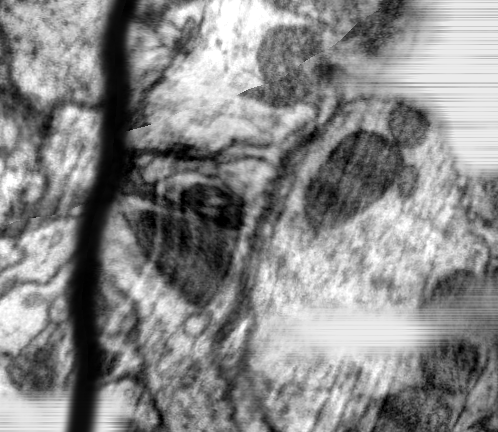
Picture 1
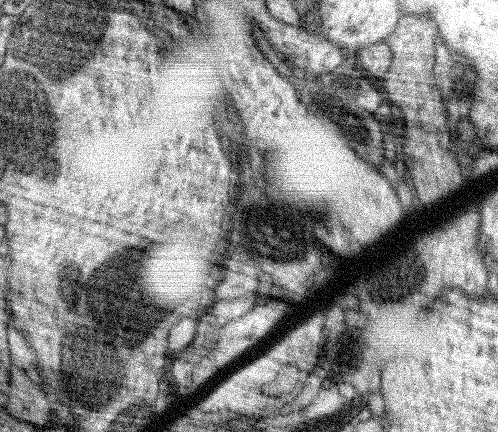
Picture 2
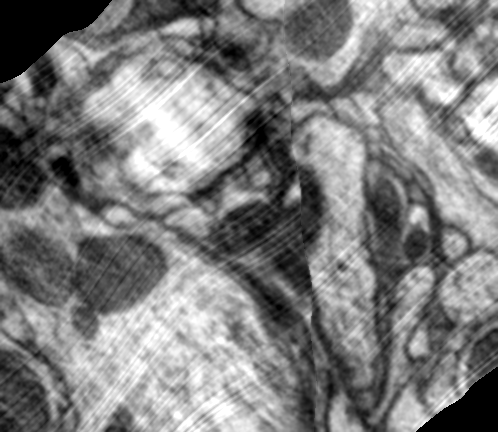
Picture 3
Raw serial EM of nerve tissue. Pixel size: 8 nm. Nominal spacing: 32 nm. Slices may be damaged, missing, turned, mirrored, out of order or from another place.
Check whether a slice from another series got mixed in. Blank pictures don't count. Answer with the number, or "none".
none

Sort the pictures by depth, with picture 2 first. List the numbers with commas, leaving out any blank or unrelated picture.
2, 3, 1

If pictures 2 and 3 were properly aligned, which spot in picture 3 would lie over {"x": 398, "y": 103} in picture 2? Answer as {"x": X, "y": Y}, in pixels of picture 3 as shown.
{"x": 434, "y": 192}

